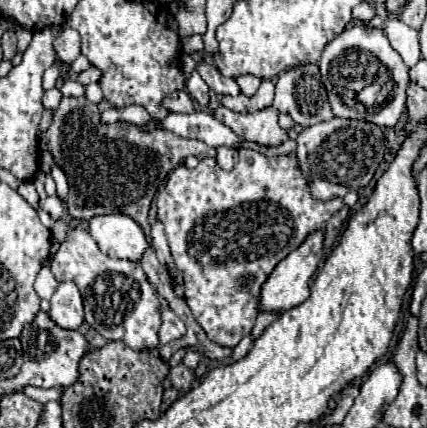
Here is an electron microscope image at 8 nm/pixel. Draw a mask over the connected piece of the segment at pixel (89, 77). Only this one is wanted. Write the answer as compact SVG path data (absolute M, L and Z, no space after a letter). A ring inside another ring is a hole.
M90 65L86 71L82 71L82 73L72 73L70 71L70 75L68 75L72 81L78 81L78 83L84 83L84 85L88 85L88 83L98 83L100 79L102 79L102 71L98 69L98 67L94 67L94 65Z

